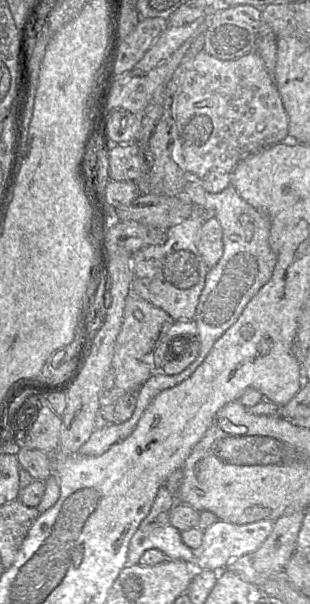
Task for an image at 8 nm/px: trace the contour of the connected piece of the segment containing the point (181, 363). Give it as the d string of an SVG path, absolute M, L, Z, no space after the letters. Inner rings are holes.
M179 335L172 339L165 353L165 365L156 371L176 375L184 371L200 352L199 336Z

